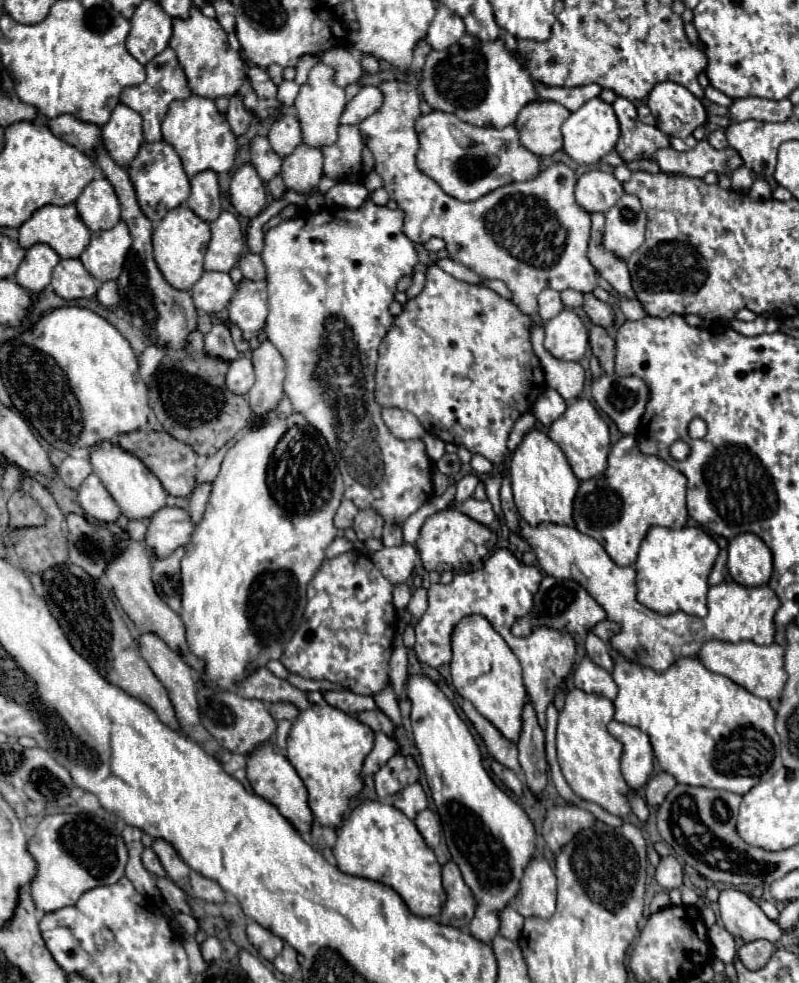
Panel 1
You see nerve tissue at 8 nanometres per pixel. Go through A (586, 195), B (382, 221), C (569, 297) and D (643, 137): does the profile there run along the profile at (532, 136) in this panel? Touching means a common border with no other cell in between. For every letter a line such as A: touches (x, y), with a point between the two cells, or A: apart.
A: apart
B: apart
C: apart
D: apart

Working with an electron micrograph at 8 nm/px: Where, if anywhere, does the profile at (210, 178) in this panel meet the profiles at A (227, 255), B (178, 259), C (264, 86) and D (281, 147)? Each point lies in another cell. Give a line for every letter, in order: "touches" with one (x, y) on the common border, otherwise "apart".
A: touches (216, 217)
B: touches (196, 214)
C: apart
D: apart

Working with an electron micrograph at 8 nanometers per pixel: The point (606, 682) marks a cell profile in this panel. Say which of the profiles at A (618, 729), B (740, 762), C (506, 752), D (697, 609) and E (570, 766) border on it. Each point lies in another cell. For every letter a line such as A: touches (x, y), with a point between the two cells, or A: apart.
A: apart
B: touches (616, 686)
C: apart
D: apart
E: touches (592, 693)

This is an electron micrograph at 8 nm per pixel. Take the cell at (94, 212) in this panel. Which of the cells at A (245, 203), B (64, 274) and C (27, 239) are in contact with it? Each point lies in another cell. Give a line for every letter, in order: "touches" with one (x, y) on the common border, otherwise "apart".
A: apart
B: apart
C: touches (81, 218)

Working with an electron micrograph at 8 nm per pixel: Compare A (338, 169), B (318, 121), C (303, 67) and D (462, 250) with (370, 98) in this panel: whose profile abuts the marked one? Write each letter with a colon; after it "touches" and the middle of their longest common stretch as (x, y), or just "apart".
A: touches (350, 124)
B: touches (342, 112)
C: apart
D: touches (379, 108)

